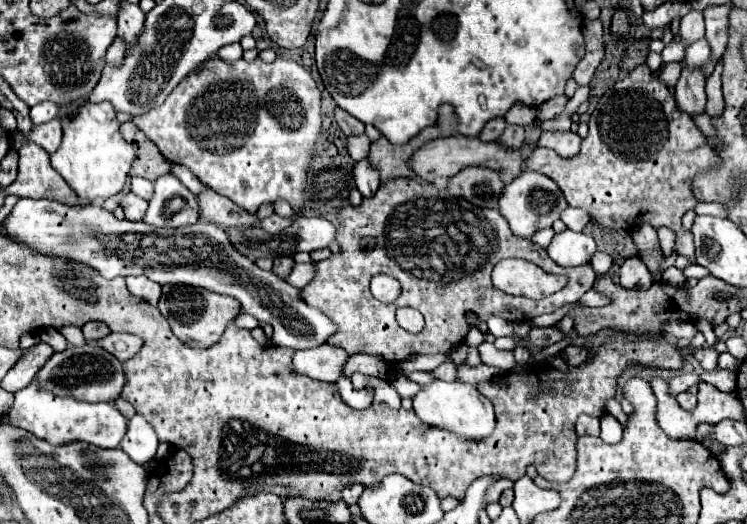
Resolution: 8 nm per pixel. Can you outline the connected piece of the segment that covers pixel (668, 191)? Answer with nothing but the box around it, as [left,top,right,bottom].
[527,64,721,258]

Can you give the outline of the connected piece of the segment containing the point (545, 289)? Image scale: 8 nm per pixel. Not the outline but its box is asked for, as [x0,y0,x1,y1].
[493,258,565,300]

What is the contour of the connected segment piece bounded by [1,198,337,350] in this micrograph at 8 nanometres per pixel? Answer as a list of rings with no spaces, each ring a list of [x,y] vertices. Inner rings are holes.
[[[21,198],[17,202],[17,206],[5,216],[5,220],[1,222],[1,228],[9,240],[27,246],[35,254],[65,258],[65,260],[89,266],[89,268],[97,270],[103,278],[145,274],[149,280],[153,280],[157,284],[187,284],[187,286],[197,286],[197,288],[205,288],[205,290],[211,290],[217,294],[231,296],[241,304],[243,314],[255,316],[259,320],[259,324],[273,326],[273,344],[275,346],[285,346],[291,350],[307,350],[313,346],[321,346],[337,330],[337,326],[321,310],[309,308],[301,300],[297,288],[289,286],[283,278],[277,278],[271,272],[261,270],[253,260],[243,256],[231,244],[227,232],[217,224],[197,222],[197,224],[185,226],[185,228],[155,228],[145,222],[117,220],[111,212],[107,212],[103,206],[97,206],[97,204],[65,206],[55,200]]]

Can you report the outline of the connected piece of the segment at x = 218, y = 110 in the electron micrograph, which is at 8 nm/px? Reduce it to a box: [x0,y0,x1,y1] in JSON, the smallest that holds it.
[133,56,321,214]

